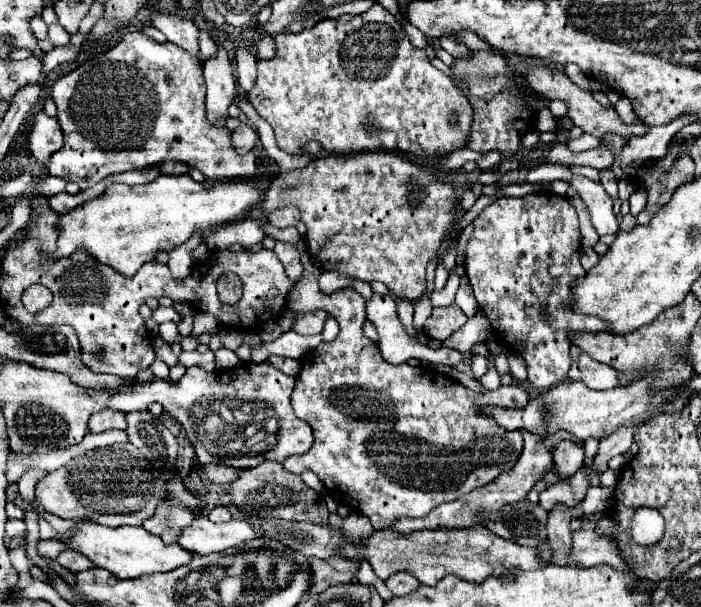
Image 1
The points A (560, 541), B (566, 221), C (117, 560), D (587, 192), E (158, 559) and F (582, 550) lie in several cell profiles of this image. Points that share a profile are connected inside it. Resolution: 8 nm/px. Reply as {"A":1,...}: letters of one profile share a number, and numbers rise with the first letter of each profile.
{"A":1,"B":2,"C":3,"D":4,"E":3,"F":5}

